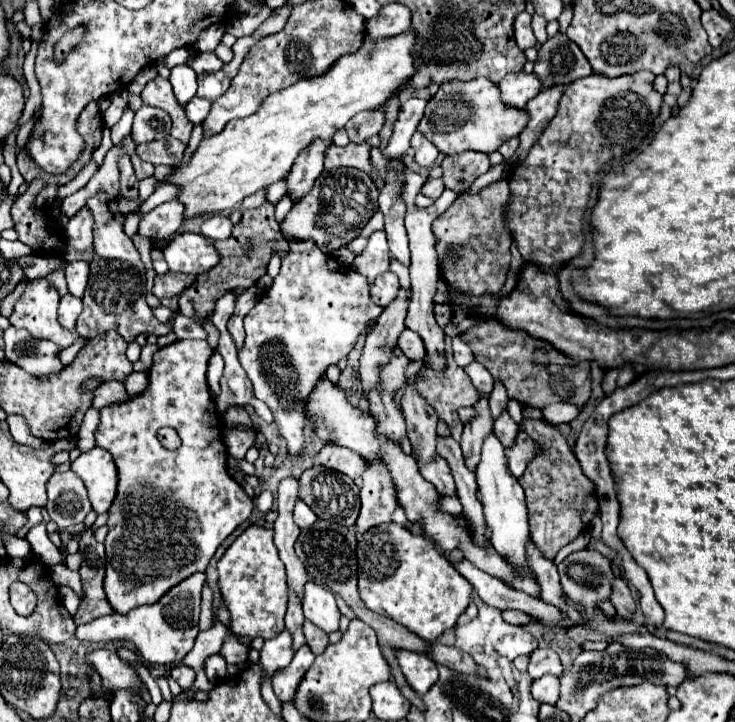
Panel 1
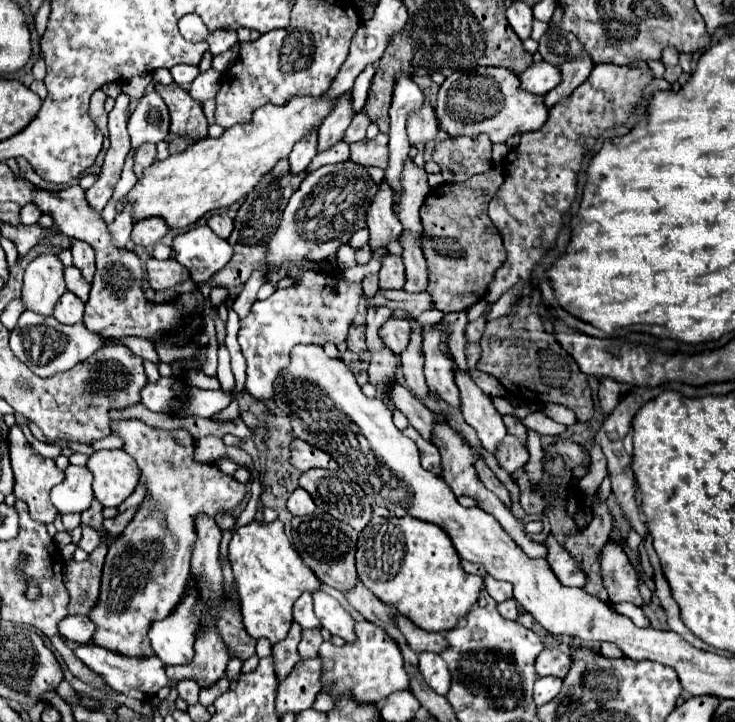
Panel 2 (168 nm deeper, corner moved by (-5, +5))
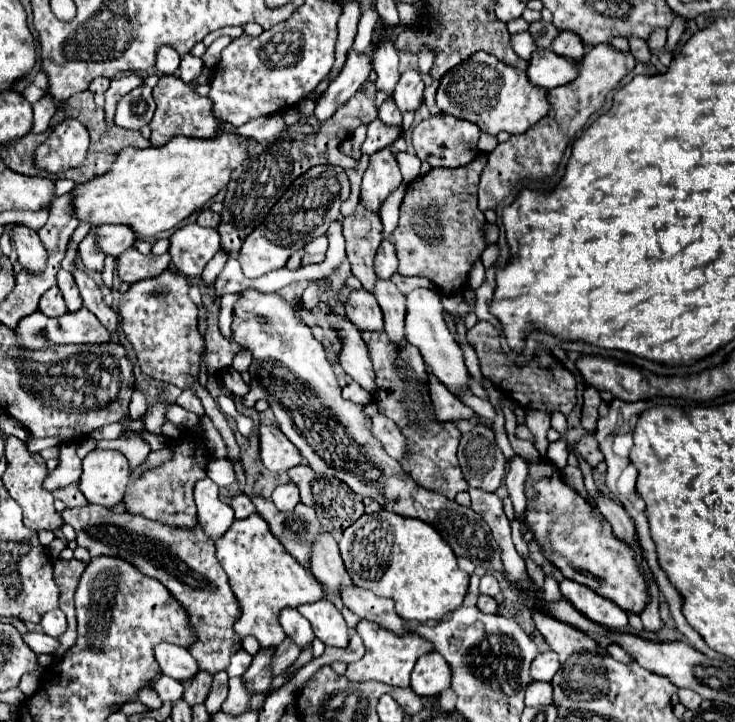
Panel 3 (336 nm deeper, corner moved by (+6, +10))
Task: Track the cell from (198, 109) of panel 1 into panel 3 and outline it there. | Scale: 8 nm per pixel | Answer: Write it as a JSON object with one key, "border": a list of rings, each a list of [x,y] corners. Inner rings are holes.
{"border":[[[185,53],[181,55],[181,65],[179,65],[179,77],[185,81],[185,83],[191,83],[203,69],[203,61],[201,57],[195,57],[191,53]]]}

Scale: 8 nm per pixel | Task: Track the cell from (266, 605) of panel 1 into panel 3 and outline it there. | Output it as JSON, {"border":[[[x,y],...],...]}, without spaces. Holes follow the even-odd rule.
{"border":[[[257,513],[249,515],[247,519],[233,521],[233,525],[227,529],[227,533],[217,539],[215,547],[217,547],[217,561],[221,561],[221,567],[227,573],[231,589],[241,605],[241,617],[235,623],[235,631],[241,637],[247,637],[247,635],[257,637],[257,641],[265,649],[277,647],[285,639],[285,633],[279,625],[281,609],[319,601],[325,595],[325,587],[311,575],[309,569],[305,569],[303,565],[293,561],[293,557],[289,557],[289,553],[285,553],[285,549],[281,549],[281,543],[277,541],[277,537],[273,537],[273,533],[269,533],[269,525]]]}

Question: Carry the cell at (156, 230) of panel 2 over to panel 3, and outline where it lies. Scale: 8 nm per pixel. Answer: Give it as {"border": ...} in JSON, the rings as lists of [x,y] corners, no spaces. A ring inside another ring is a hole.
{"border":[[[101,225],[95,231],[95,241],[97,241],[97,251],[101,249],[101,253],[115,257],[125,249],[133,247],[135,233],[125,225]]]}

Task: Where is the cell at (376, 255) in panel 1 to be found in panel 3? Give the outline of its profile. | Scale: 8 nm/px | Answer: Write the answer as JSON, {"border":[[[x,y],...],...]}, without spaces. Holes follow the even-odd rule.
{"border":[[[387,147],[373,153],[361,183],[361,203],[369,211],[379,211],[387,195],[401,185],[401,171],[395,153]]]}

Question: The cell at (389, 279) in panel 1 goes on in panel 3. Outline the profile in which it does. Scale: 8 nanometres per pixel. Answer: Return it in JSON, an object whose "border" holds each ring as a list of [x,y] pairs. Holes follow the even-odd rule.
{"border":[[[383,239],[375,255],[375,273],[381,279],[389,279],[397,271],[397,253],[391,239]]]}

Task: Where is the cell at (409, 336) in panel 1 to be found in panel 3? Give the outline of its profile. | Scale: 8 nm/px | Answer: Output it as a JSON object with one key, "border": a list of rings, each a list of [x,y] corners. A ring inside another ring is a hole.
{"border":[[[367,289],[351,291],[349,299],[343,305],[345,305],[345,315],[349,317],[349,321],[353,321],[361,331],[383,329],[381,307],[377,305],[375,297]]]}

